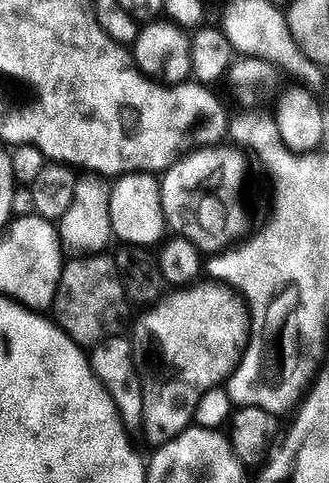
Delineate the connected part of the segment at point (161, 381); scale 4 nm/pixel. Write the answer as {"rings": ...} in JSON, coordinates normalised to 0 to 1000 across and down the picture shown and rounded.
{"rings":[[[593,584],[574,592],[544,594],[538,600],[517,600],[489,617],[468,623],[419,654],[419,665],[407,671],[407,696],[401,694],[401,710],[407,714],[407,754],[419,762],[419,778],[432,785],[432,822],[438,824],[438,849],[432,851],[432,884],[429,901],[444,901],[444,911],[456,923],[477,923],[511,915],[523,907],[535,907],[535,899],[547,899],[565,886],[581,884],[590,851],[596,849],[596,832],[608,832],[608,824],[620,824],[620,816],[632,816],[632,807],[684,797],[699,785],[714,762],[723,760],[736,729],[748,720],[748,706],[760,700],[760,650],[748,636],[748,623],[723,611],[705,596],[690,596],[672,584]]]}

